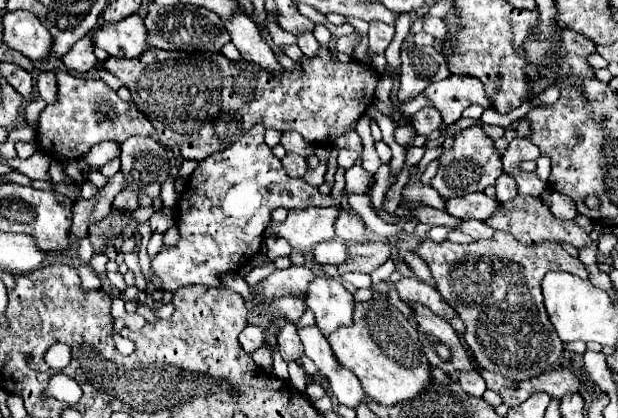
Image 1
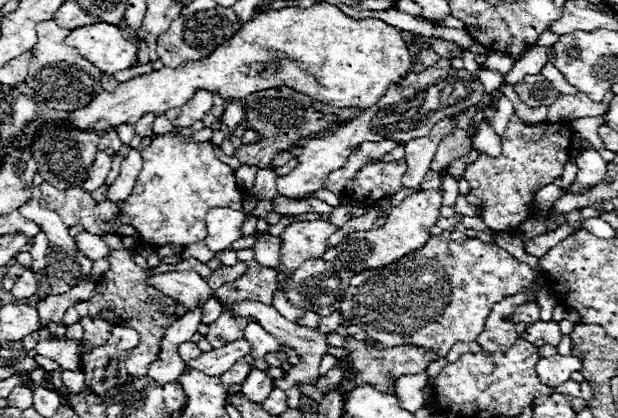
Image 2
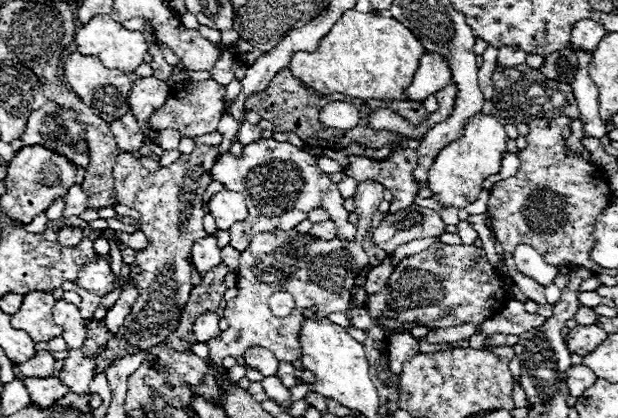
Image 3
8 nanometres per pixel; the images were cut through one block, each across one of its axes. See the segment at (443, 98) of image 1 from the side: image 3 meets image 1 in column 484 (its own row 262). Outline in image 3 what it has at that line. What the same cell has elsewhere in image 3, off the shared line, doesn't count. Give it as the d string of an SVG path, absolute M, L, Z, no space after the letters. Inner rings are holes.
M100 258L92 264L86 264L82 270L80 270L80 276L76 280L76 284L96 296L106 296L108 292L114 290L114 284L116 284L116 276L114 272L110 270L110 264L106 258Z

